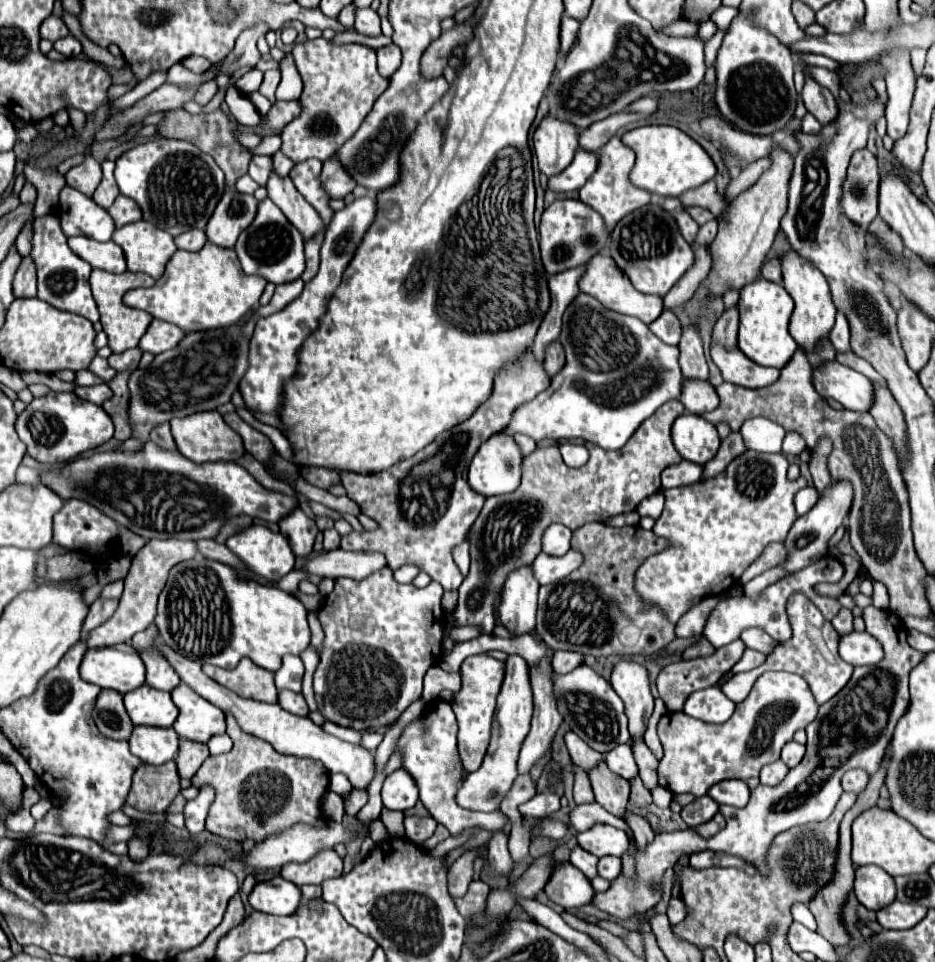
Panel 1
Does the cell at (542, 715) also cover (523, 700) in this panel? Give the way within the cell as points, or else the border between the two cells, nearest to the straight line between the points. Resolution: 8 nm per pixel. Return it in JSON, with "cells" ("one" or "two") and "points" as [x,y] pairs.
{"cells":"two","points":[[518,775],[517,762],[519,752],[523,740],[525,740],[527,734],[529,733],[534,708],[533,689],[530,685],[530,667]]}

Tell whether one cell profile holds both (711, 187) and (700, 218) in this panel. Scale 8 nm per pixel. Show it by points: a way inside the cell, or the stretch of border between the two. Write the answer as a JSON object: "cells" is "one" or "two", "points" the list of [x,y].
{"cells":"two","points":[[684,207],[698,206],[701,208],[705,208],[705,210],[709,210],[709,212],[713,213],[714,218]]}

